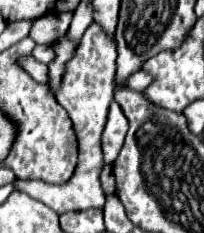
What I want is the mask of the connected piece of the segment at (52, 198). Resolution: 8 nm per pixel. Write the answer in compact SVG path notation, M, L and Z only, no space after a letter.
M92 22L84 32L76 56L68 62L66 74L62 80L60 90L56 92L56 100L60 106L66 108L80 146L78 168L74 176L66 184L50 184L40 180L24 182L16 180L16 188L26 192L28 196L44 202L56 214L64 214L70 210L88 210L96 206L104 206L104 192L100 186L100 172L102 172L102 132L108 120L108 108L114 100L114 74L116 74L116 40L108 36L100 24Z

